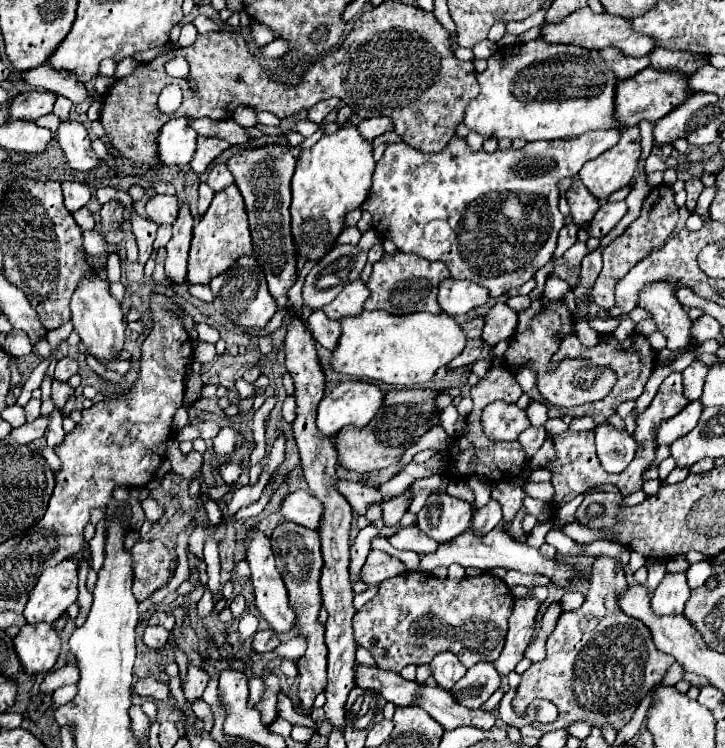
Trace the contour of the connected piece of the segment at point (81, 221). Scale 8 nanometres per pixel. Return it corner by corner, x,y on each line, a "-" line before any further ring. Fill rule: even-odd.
79,208
79,212
73,212
73,218
75,218
75,222
77,222
83,230
95,228
95,220
93,220
93,216
91,216
91,212
89,212
87,208

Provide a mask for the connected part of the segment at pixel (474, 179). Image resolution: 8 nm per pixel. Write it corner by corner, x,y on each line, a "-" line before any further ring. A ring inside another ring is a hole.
619,128
591,130
591,132
585,132
585,134
581,134
581,136
573,136
573,138
567,138
567,140
565,140
565,138
555,140
555,144
551,144
551,142
527,142
527,146
521,148
521,150
509,148
509,150
495,150
493,154
487,154
487,152
483,152
483,150
481,150
479,154
473,154
473,152
469,152
467,148
463,148
465,140
455,138
455,136
451,138
451,144
445,146
443,152
439,152
439,154
425,154
425,152
419,152
417,148
411,148
407,142
389,142
387,148
385,148
383,158
381,158
381,160
377,162
377,166
375,166
375,172
373,172
373,186
371,186
369,198
363,202
361,210
371,212
371,216
373,216
373,228
377,230
377,234
379,234
381,238
389,238
389,240
397,246
397,250
417,254
417,256
421,256
421,258
425,258
425,260
441,260
441,262
451,270
451,278
455,278
455,280
471,280
471,282
475,282
475,284
481,284
481,286
485,286
485,288
489,290
489,294
491,294
493,298
497,298
497,296
501,296
501,294
507,294
511,288
519,288
523,282
531,280
531,278
535,276
535,272
537,272
539,268
543,268
543,266
551,260
551,256
553,256
553,252
555,252
555,246
557,246
557,234
559,234
561,226
565,224
565,218
563,218
563,214
561,214
559,208
557,208
557,206
559,206
559,188
557,188
557,180
559,180
559,178
565,178
565,176
577,174
577,172
581,170
581,166
583,166
587,160
593,160
593,158
597,158
599,154
603,154
605,150
613,148
615,142
619,142
619,136
621,136
621,130
619,130
-
511,196
519,196
519,198
521,198
521,200
519,200
519,214
515,214
515,216
507,214
507,210
505,210
505,208
507,208
507,202
505,202
505,200
509,200

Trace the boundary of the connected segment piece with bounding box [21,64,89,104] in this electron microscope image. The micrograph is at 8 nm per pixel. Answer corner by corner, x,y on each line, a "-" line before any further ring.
41,64
39,68
27,70
21,78
23,78
27,84
35,86
37,90
45,88
45,90
51,90
51,92
55,92
55,94
59,94
59,96
65,96
65,98
69,98
73,104
81,104
81,102
89,100
87,88
85,88
73,74
53,70
53,68
47,66
47,64

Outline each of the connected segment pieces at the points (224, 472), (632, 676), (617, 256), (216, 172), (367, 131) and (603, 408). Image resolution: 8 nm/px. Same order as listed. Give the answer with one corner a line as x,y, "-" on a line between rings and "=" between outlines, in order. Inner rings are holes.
221,464
219,466
219,474
221,474
221,478
227,482
227,484
235,484
237,480
239,480
239,474
241,474
241,466
239,464
=
597,558
589,580
591,586
583,606
559,616
555,632
547,638
545,660
531,664
531,668
521,674
521,684
513,700
513,710
517,714
523,714
535,698
551,700
557,706
559,716
555,722
535,724
543,732
567,728
577,720
595,728
613,724
621,730
631,720
641,698
663,680
665,672
675,662
671,656
655,648
651,630
641,620
619,612
615,592
623,592
623,588
627,588
627,580
617,560
=
659,184
655,186
649,196
643,200
641,206
641,214
635,222
631,222
625,232
621,236
617,236
607,248
603,248
603,270
591,290
591,300
601,306
601,308
613,308
615,306
615,298
613,298
613,288
617,284
619,278
623,278
637,262
641,262
643,258
647,258
655,248
661,248
667,238
671,236
671,232
675,230
679,218
679,208
675,204
675,192
669,184
=
215,164
211,170
209,170
209,176
207,176
207,184
219,192
223,190
227,184
233,184
233,174
229,172
229,168
225,164
=
373,117
361,120
361,122
357,124
357,128
359,128
359,132
361,132
361,136
363,136
365,140
373,140
375,136
379,136
379,134
383,134
383,132
394,130
392,120
387,117
=
571,334
571,336
565,336
559,350
555,352
553,356
553,364
557,360
563,360
565,356
583,356
583,358
589,358
591,362
595,362
597,366
611,366
615,372
617,372
617,384
615,388
611,390
611,394
599,402
591,402
591,404
583,404
583,406
577,406
577,408
571,408
571,410
561,410
561,414
569,414
571,412
571,418
583,418
583,416
589,416
593,418
595,426
599,424
607,424
607,418
615,414
615,408
625,402
625,400
635,400
641,396
653,368
655,368
655,358
657,358
657,352
651,348
647,336
641,336
641,334
633,334
629,336
627,340
619,342
615,336
611,334
599,334
599,344
593,346
593,348
587,348
587,346
581,346
581,340

